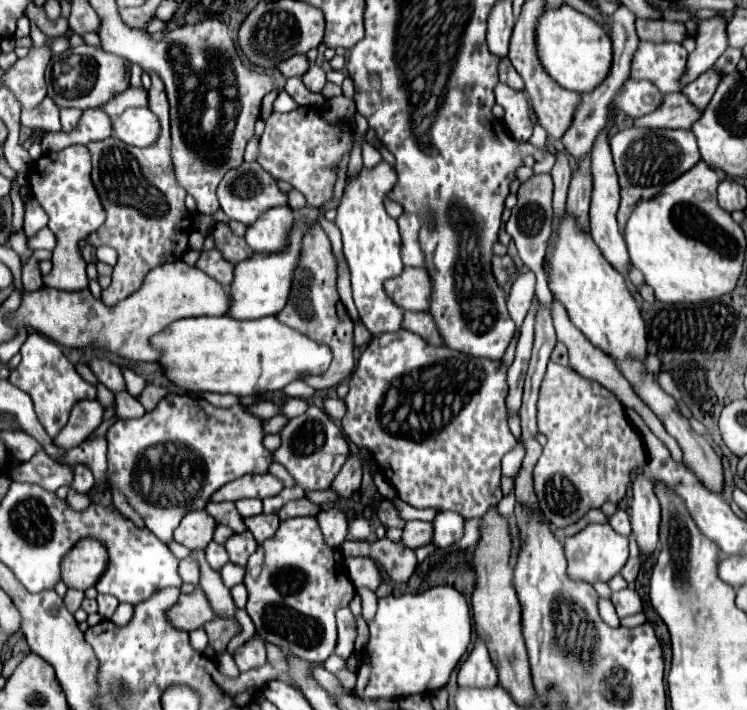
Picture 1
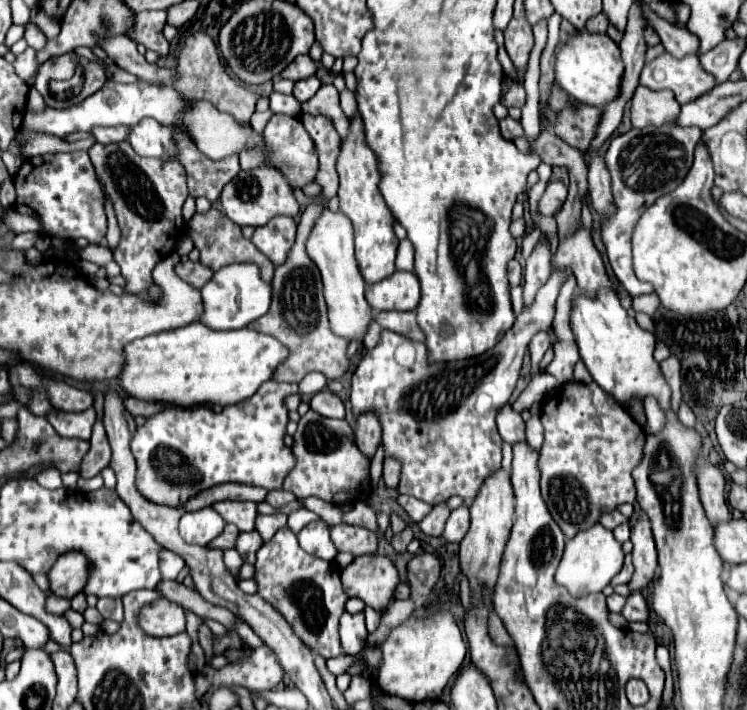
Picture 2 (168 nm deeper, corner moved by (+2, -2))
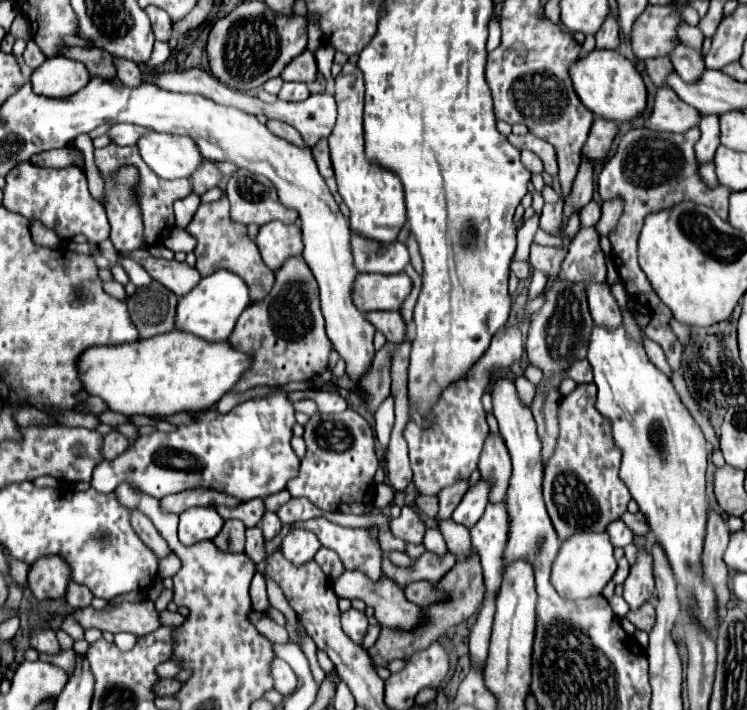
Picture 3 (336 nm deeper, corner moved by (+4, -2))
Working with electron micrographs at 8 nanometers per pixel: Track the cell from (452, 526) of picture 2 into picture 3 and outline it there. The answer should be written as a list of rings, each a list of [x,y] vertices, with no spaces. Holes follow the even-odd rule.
[[[478,480],[464,494],[462,502],[458,504],[458,508],[452,514],[452,520],[456,520],[458,524],[464,524],[466,528],[472,528],[478,522],[478,518],[484,514],[486,504],[488,504],[488,482]]]

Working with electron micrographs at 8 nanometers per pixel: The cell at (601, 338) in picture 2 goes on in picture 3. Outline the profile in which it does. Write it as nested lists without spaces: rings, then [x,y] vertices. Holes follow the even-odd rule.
[[[594,326],[588,360],[594,368],[594,384],[598,386],[596,408],[610,420],[614,444],[622,450],[620,480],[648,516],[652,534],[664,548],[674,576],[684,590],[682,594],[694,598],[698,622],[714,632],[720,624],[716,598],[712,588],[704,584],[700,570],[708,518],[706,438],[682,404],[670,378],[648,360],[644,348],[630,340],[622,326],[612,334],[604,326]]]

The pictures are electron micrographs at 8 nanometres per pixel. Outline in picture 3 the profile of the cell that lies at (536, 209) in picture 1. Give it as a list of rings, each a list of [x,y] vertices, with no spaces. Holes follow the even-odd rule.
[[[562,200],[556,204],[544,204],[542,216],[540,216],[540,228],[546,234],[558,236],[562,232]]]

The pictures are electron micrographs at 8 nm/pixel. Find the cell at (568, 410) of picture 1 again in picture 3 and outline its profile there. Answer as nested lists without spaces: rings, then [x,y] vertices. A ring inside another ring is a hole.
[[[592,382],[592,384],[578,384],[578,386],[576,386],[568,396],[564,396],[562,402],[560,402],[560,438],[558,438],[558,446],[556,446],[556,450],[554,450],[554,456],[548,460],[546,470],[544,470],[544,502],[546,502],[548,516],[550,516],[552,524],[554,524],[554,530],[556,530],[556,534],[558,534],[560,540],[566,540],[566,538],[570,538],[572,534],[578,534],[578,532],[604,532],[610,522],[618,520],[618,518],[626,512],[626,504],[628,504],[630,498],[632,498],[630,492],[628,492],[628,488],[626,488],[626,484],[618,478],[618,468],[620,468],[620,458],[622,458],[622,456],[620,456],[620,450],[616,450],[616,446],[614,446],[614,442],[612,442],[610,422],[596,410],[594,402],[596,402],[596,384],[594,384],[594,382]]]

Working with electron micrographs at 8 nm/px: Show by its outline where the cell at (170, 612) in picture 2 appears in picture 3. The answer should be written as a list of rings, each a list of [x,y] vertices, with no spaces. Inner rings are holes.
[[[150,600],[142,602],[120,602],[120,604],[108,604],[104,610],[94,610],[92,606],[74,610],[70,614],[84,630],[98,628],[100,632],[132,632],[136,636],[144,636],[160,628],[158,610]]]

